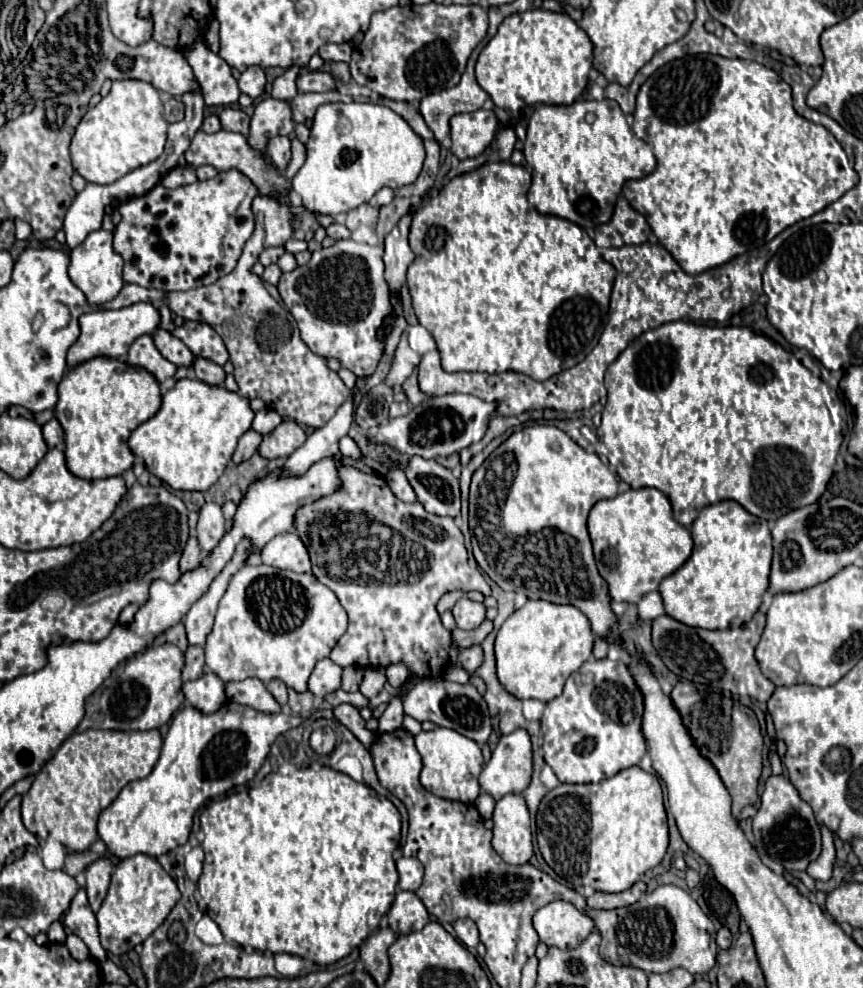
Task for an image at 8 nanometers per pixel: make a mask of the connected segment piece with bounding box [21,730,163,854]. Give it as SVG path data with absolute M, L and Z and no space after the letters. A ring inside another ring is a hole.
M87 730L71 734L55 752L55 756L41 768L35 776L27 794L23 794L23 824L37 838L47 840L47 836L55 836L69 852L85 852L97 840L97 818L101 810L105 810L121 792L121 788L133 780L145 778L151 774L153 766L159 760L163 740L159 738L159 730L147 732L117 732L117 730Z

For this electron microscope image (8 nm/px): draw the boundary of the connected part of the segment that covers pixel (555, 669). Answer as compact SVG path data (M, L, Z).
M529 600L523 608L515 610L497 632L497 678L503 688L519 700L537 698L541 702L549 702L561 696L567 676L579 670L579 666L591 656L591 650L593 630L579 608L545 600Z

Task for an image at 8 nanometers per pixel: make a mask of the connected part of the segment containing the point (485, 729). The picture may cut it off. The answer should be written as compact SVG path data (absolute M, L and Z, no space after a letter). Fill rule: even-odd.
M423 678L405 696L403 710L405 710L405 714L413 716L419 722L431 720L437 726L451 728L451 730L475 740L479 746L483 746L493 732L487 702L483 700L483 696L477 692L477 688L471 682L457 684L457 682L449 682L449 680L443 680L443 678Z

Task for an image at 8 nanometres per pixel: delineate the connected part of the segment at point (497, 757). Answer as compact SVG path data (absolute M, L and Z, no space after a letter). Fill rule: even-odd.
M519 728L499 738L491 760L479 776L481 790L495 800L505 794L521 794L531 780L531 738Z

